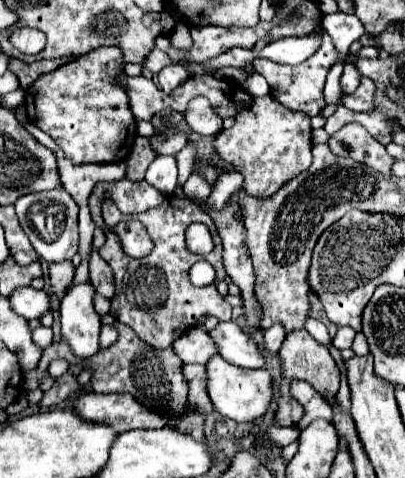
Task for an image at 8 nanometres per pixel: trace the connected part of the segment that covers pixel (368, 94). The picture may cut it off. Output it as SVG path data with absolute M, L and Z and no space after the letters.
M362 79L352 95L342 97L342 105L354 111L370 111L374 107L372 99L374 99L374 83L370 79Z

